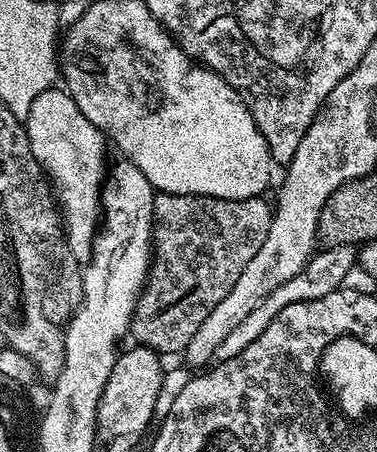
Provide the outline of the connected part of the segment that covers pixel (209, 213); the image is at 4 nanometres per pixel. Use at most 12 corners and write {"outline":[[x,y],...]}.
{"outline":[[264,197],[153,199],[140,345],[180,355],[267,240]]}

